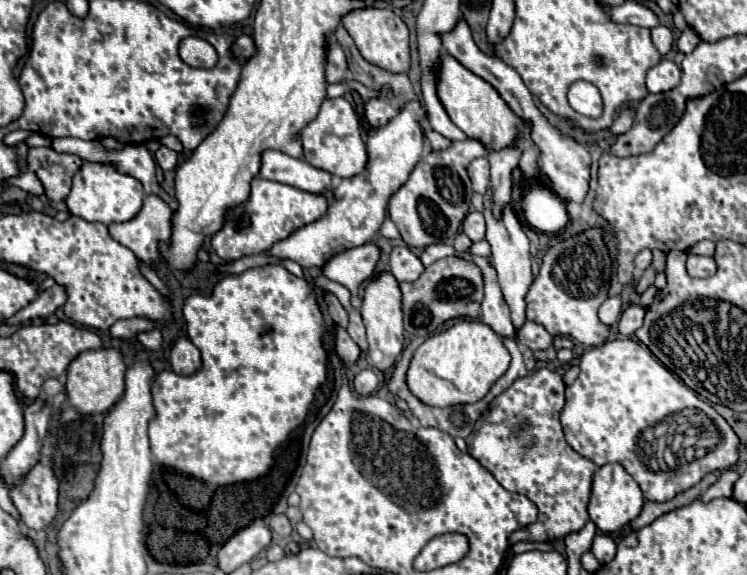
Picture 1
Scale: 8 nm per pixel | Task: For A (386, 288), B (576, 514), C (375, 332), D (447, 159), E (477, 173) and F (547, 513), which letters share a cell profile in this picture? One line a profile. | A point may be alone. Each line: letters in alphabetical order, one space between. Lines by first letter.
A C
B F
D
E

